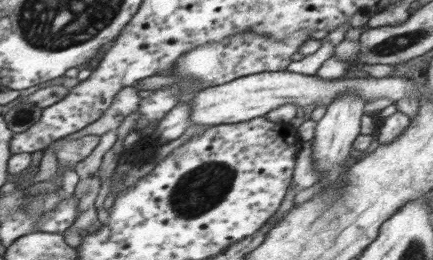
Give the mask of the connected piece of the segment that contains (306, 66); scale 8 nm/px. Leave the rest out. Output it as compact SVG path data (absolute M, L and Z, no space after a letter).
M347 24L339 26L333 32L329 32L322 41L322 46L316 52L302 57L300 60L292 61L286 68L288 72L296 72L298 74L304 74L306 76L312 76L322 66L322 63L328 58L334 56L334 47L344 40L346 32L350 28Z

